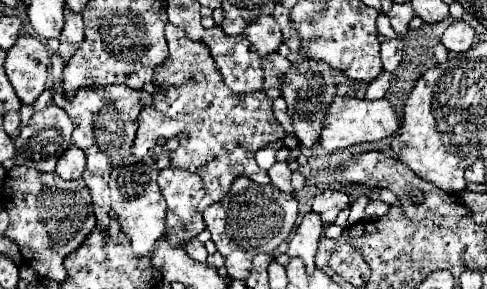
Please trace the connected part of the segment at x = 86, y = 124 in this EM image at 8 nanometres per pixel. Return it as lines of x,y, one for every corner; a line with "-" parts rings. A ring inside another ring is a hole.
106,86
106,88
82,88
74,96
74,100
66,100
62,96
62,88
54,92
52,102
60,106
74,122
72,132
72,144
82,148
86,154
86,170
84,170
84,182
92,192
92,204
96,212
96,222
106,232
110,222
110,194
106,190
110,172
120,164
124,156
130,154
136,134
136,118
142,112
142,108
152,106
152,94
146,90
132,90
126,86
-
104,96
116,96
116,100
104,100

